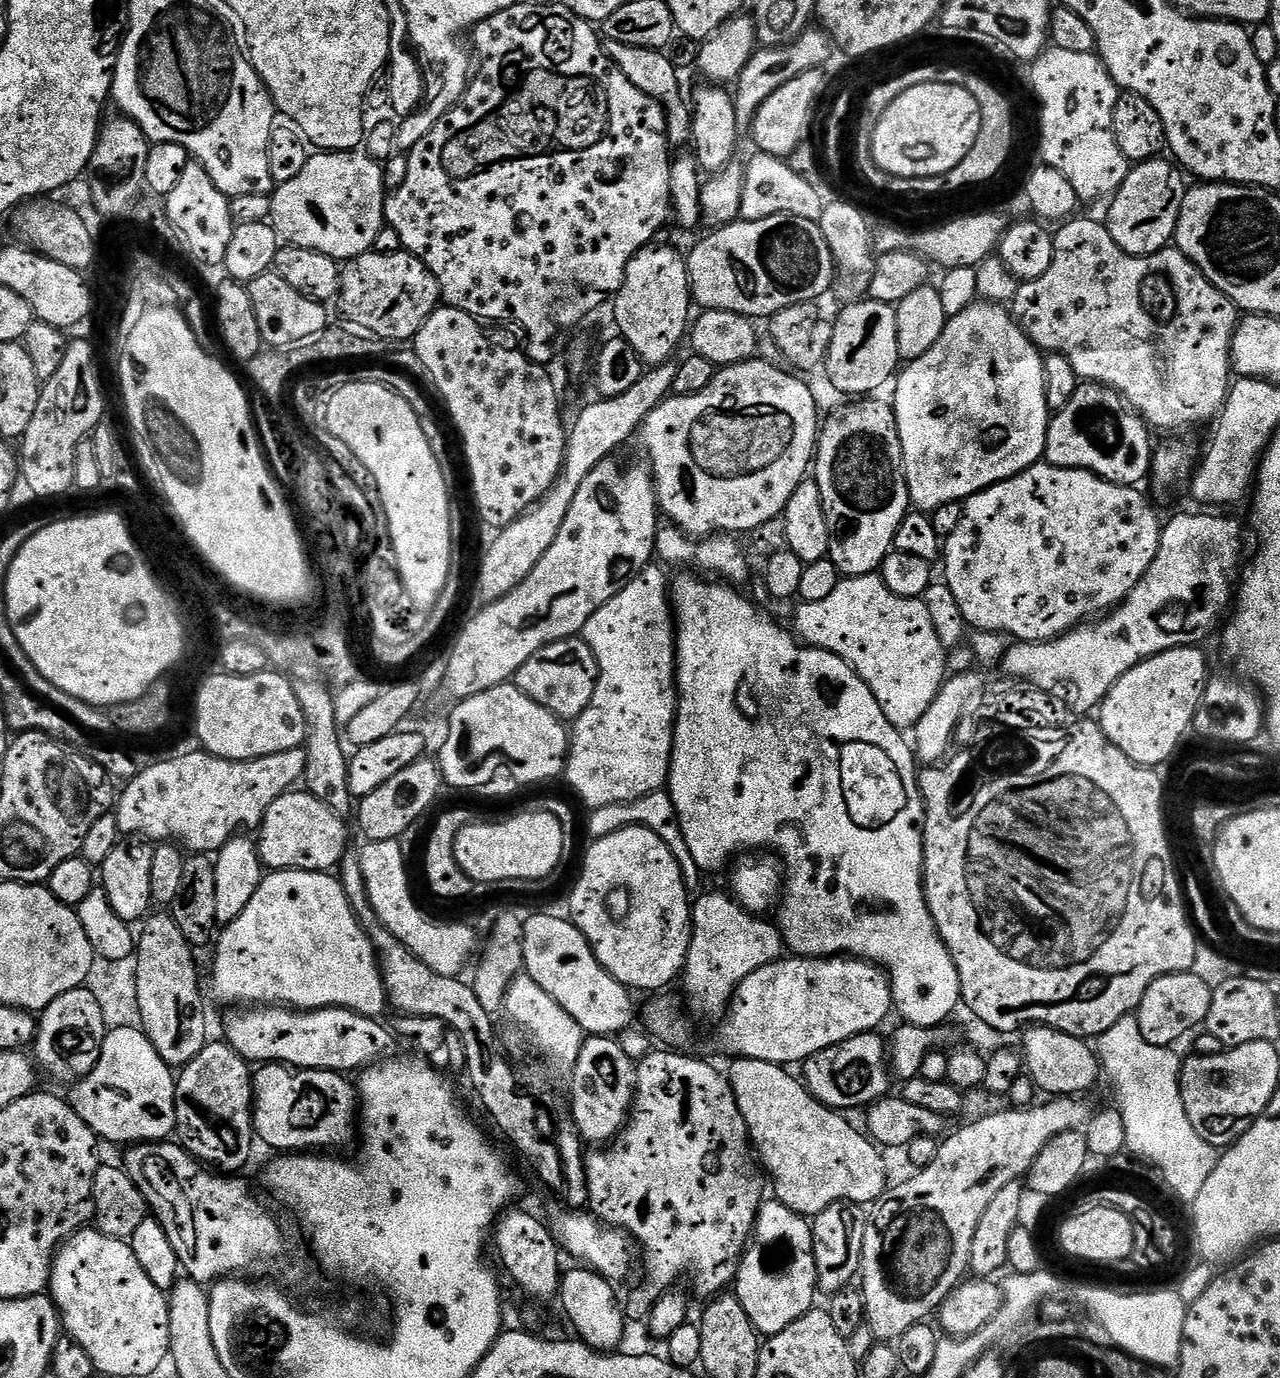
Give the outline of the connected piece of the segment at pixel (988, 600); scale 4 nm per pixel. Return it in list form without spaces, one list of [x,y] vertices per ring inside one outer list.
[[[1047,462],[1033,464],[1017,476],[1009,480],[1003,480],[992,484],[989,488],[983,488],[963,501],[964,513],[962,522],[954,529],[942,544],[942,565],[944,564],[944,580],[956,599],[956,608],[964,615],[964,620],[972,624],[973,629],[980,629],[993,633],[1004,633],[1020,642],[1039,642],[1042,640],[1055,640],[1063,636],[1065,632],[1071,632],[1073,628],[1085,623],[1089,618],[1099,617],[1122,603],[1138,586],[1138,582],[1150,570],[1150,562],[1158,554],[1160,545],[1160,530],[1162,519],[1152,509],[1152,504],[1140,493],[1141,489],[1127,484],[1111,484],[1101,476],[1095,476],[1093,472],[1087,472],[1081,468],[1059,468]]]

